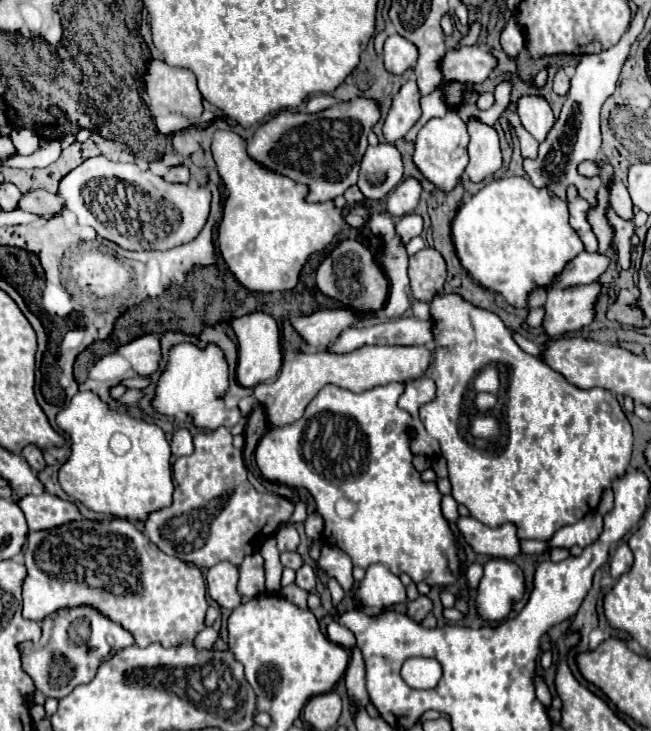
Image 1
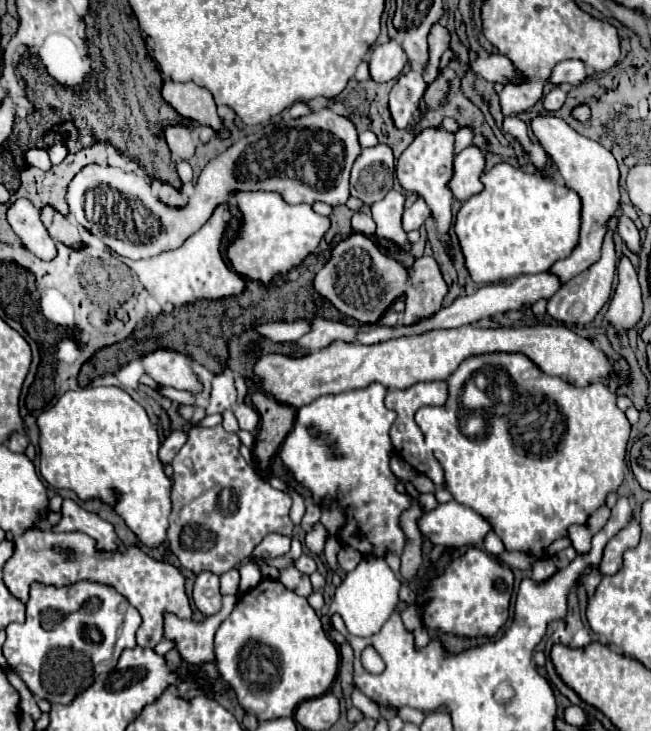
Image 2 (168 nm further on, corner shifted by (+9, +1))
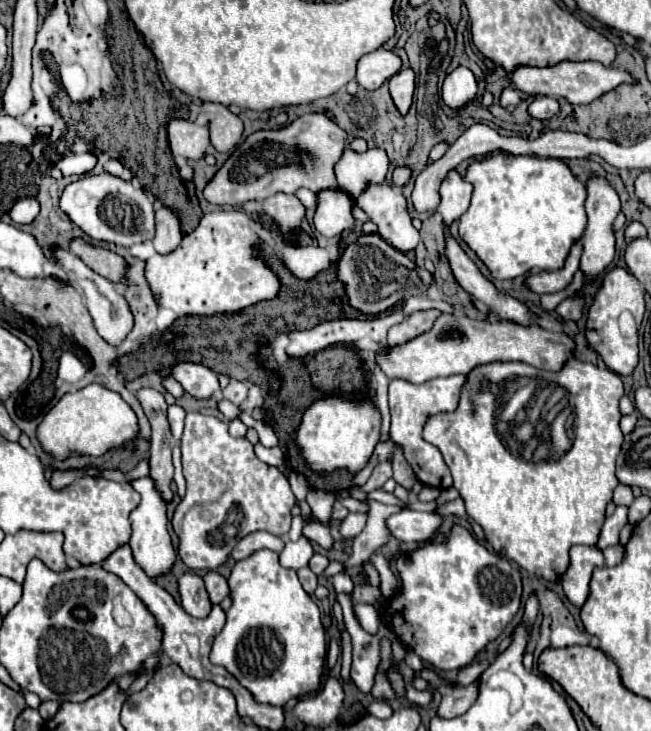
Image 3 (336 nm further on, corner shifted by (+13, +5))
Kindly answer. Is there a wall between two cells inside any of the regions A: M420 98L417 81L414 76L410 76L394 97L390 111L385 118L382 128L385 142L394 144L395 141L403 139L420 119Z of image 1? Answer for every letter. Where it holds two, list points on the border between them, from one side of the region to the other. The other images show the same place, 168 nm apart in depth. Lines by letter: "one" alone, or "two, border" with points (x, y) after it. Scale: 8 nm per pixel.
A: one

